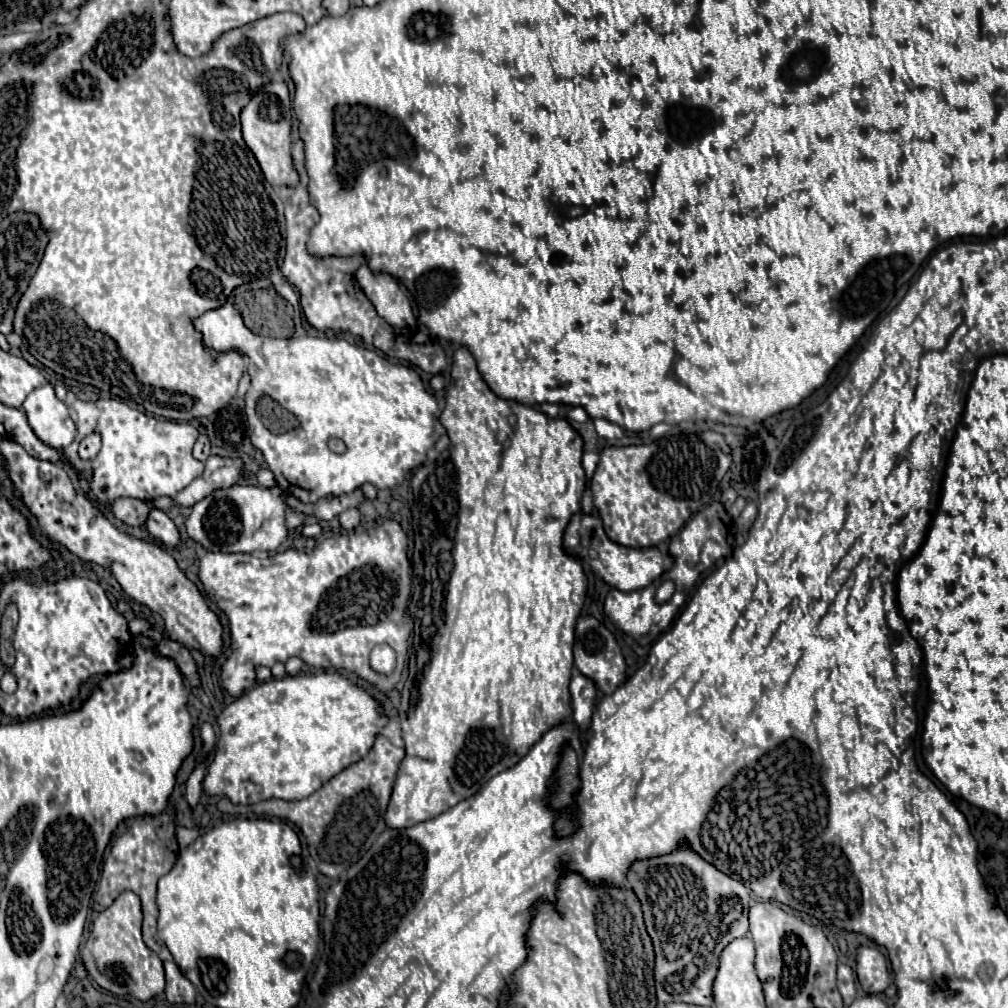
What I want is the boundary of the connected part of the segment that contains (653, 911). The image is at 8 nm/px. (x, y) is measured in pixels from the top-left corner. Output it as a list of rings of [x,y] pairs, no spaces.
[[[681,841],[679,847],[667,855],[633,861],[625,879],[641,903],[645,927],[653,941],[657,999],[661,1003],[681,1001],[689,1005],[713,1005],[711,983],[717,973],[719,955],[729,941],[743,937],[749,931],[749,921],[747,921],[749,901],[751,901],[749,889],[743,883],[721,873],[703,857],[699,857],[687,841]]]

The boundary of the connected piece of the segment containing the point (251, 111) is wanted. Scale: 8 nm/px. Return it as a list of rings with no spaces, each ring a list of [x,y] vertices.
[[[283,81],[265,83],[251,101],[241,111],[241,133],[243,141],[255,155],[265,179],[273,185],[297,185],[299,175],[293,169],[291,161],[291,99],[289,89]]]

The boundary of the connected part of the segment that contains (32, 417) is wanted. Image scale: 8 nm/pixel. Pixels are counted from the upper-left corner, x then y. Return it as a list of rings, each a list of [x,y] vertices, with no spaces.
[[[53,385],[35,389],[23,403],[29,425],[35,435],[55,449],[65,449],[73,443],[73,419],[63,401],[55,397]]]

